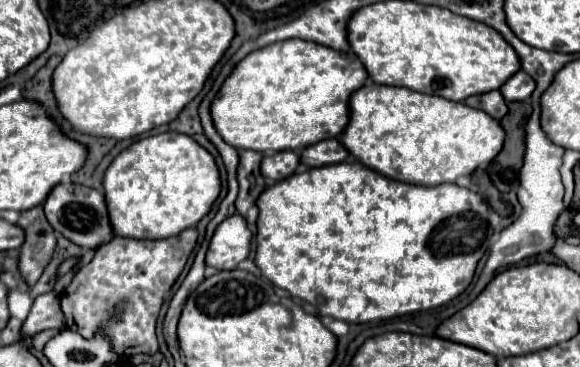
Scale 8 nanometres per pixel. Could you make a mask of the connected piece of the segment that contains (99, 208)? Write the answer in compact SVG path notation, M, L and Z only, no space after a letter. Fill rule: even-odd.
M59 183L51 189L51 193L47 195L45 203L45 217L49 221L49 225L61 233L63 237L71 239L73 243L77 243L83 249L95 249L101 247L103 243L113 239L111 227L109 227L109 217L107 217L107 207L105 207L105 197L87 187L87 185L79 185L79 183Z

